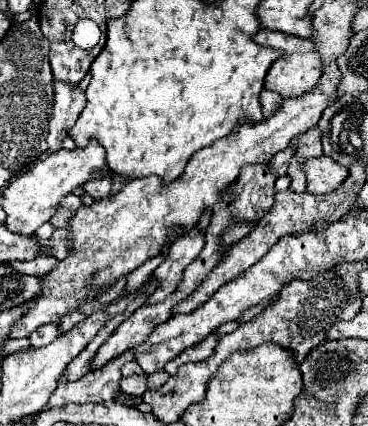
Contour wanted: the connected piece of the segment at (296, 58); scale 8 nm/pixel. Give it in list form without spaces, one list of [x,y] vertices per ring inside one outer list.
[[[265,28],[259,34],[255,34],[255,42],[261,44],[261,46],[283,50],[283,56],[267,72],[267,78],[265,78],[267,90],[279,92],[283,98],[297,98],[297,96],[303,96],[309,90],[313,90],[313,86],[319,82],[319,78],[323,74],[323,62],[321,62],[321,54],[317,54],[313,40],[297,38],[297,36],[279,32],[279,30]]]

